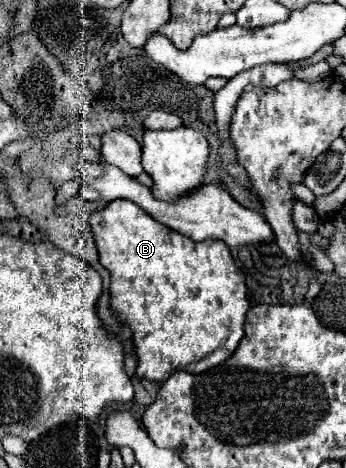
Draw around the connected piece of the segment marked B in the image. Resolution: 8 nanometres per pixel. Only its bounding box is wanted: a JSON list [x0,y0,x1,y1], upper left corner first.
[88,200,250,382]

